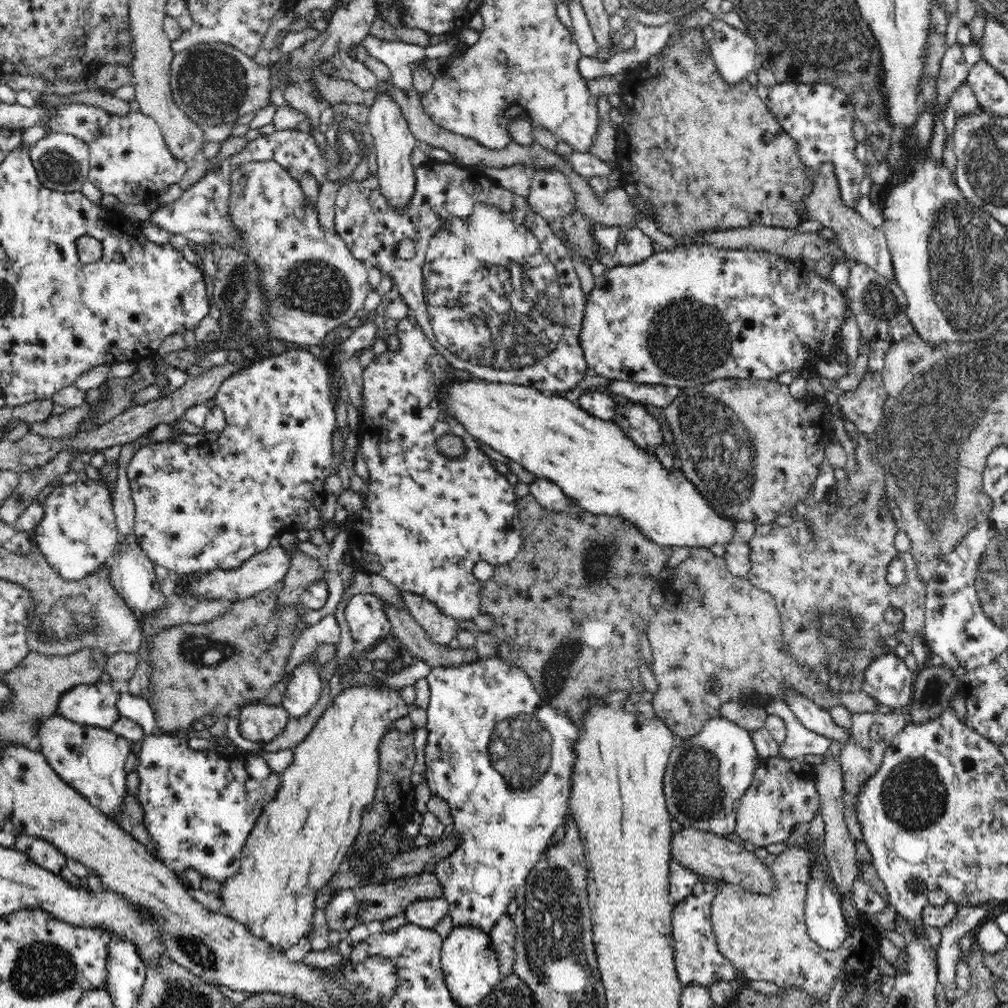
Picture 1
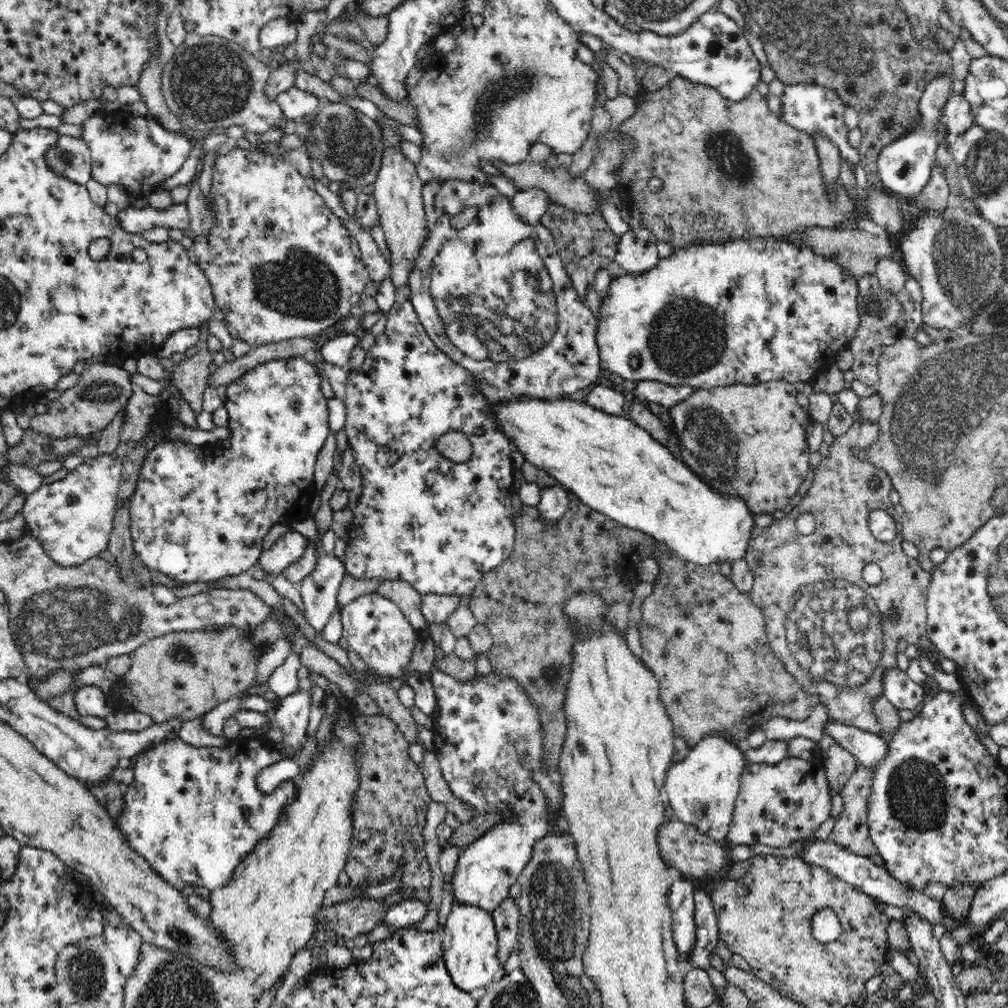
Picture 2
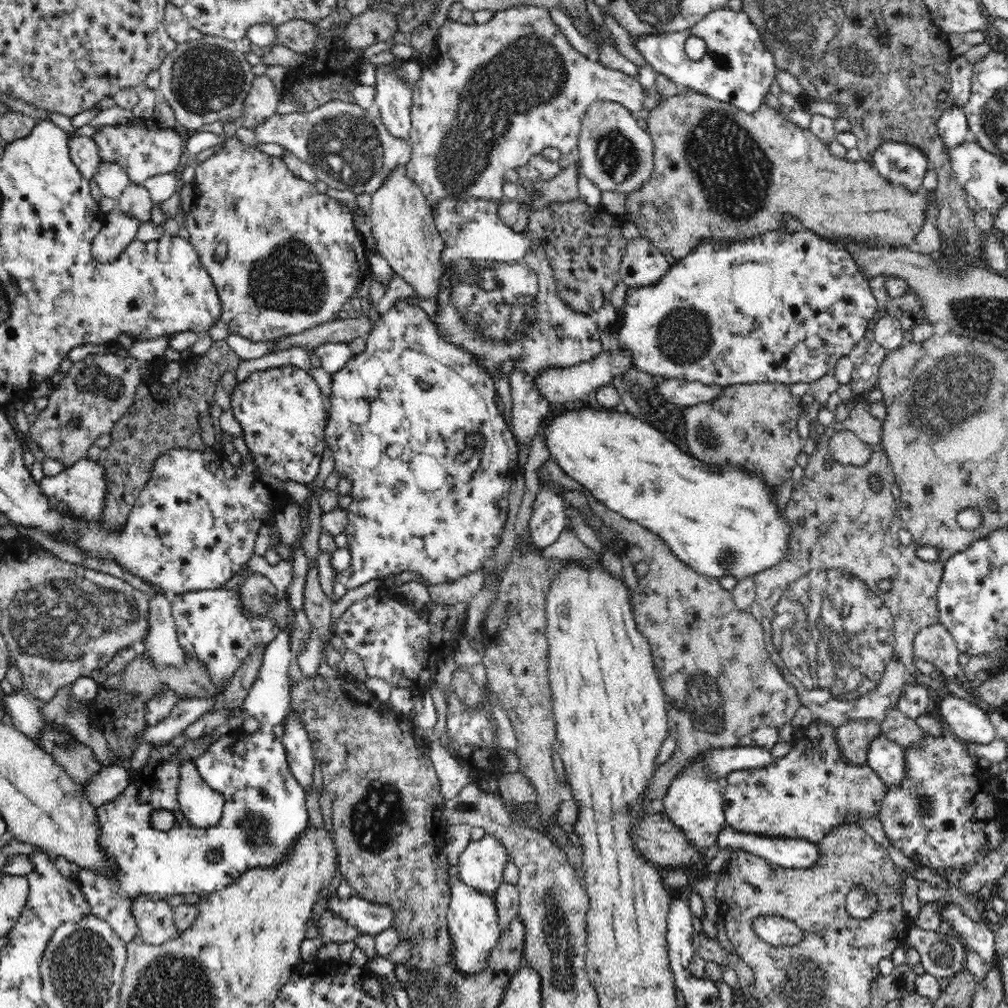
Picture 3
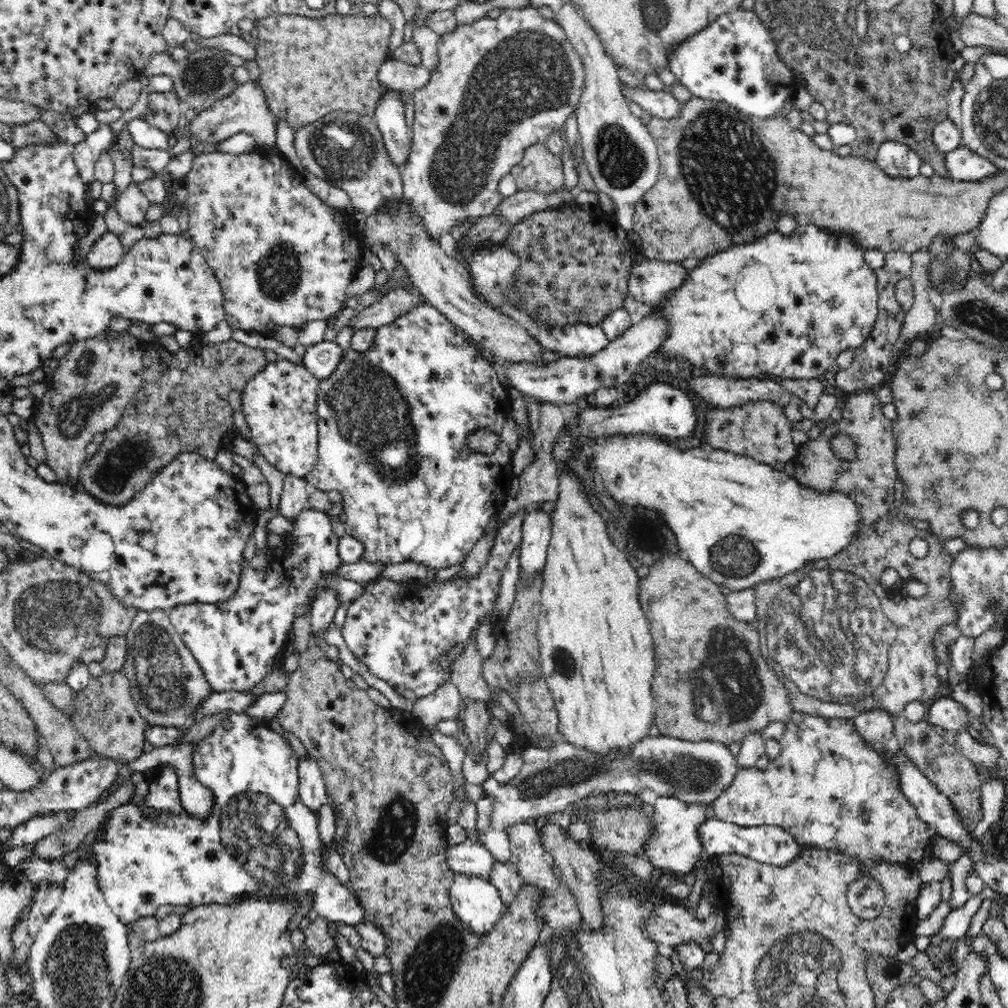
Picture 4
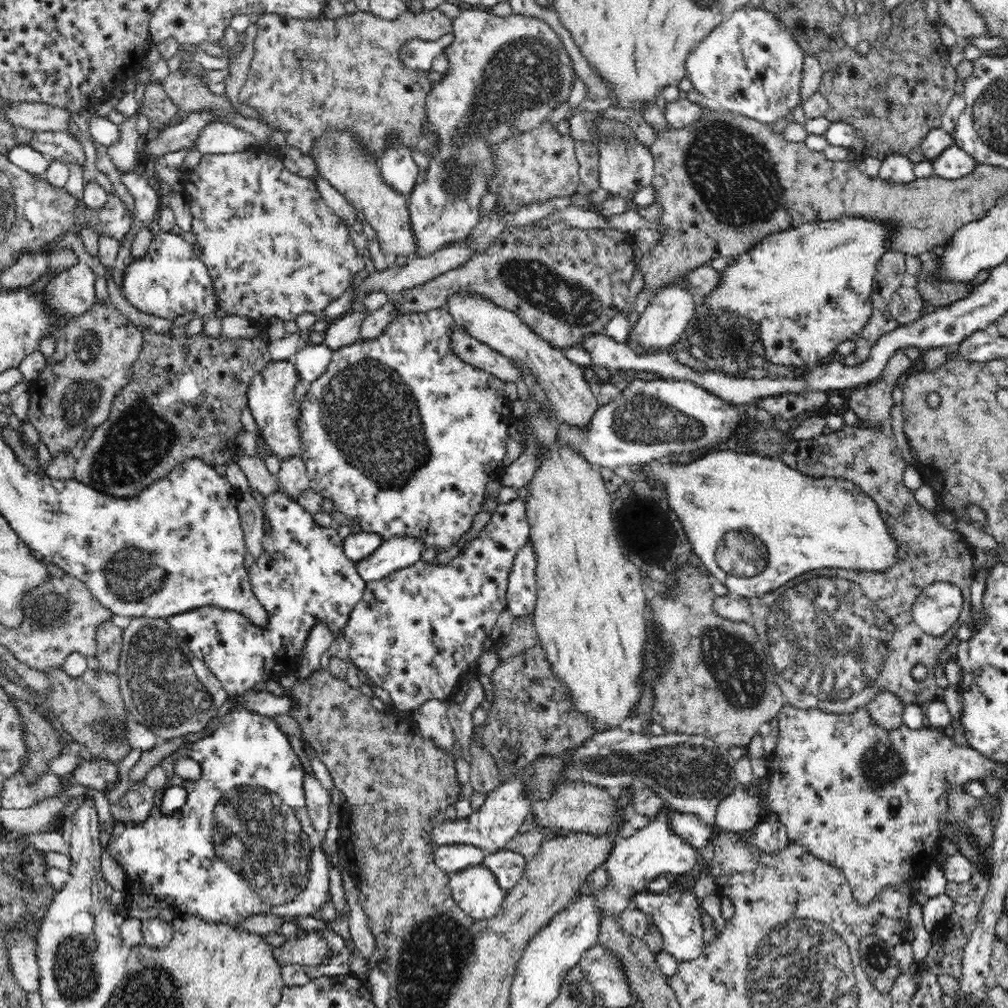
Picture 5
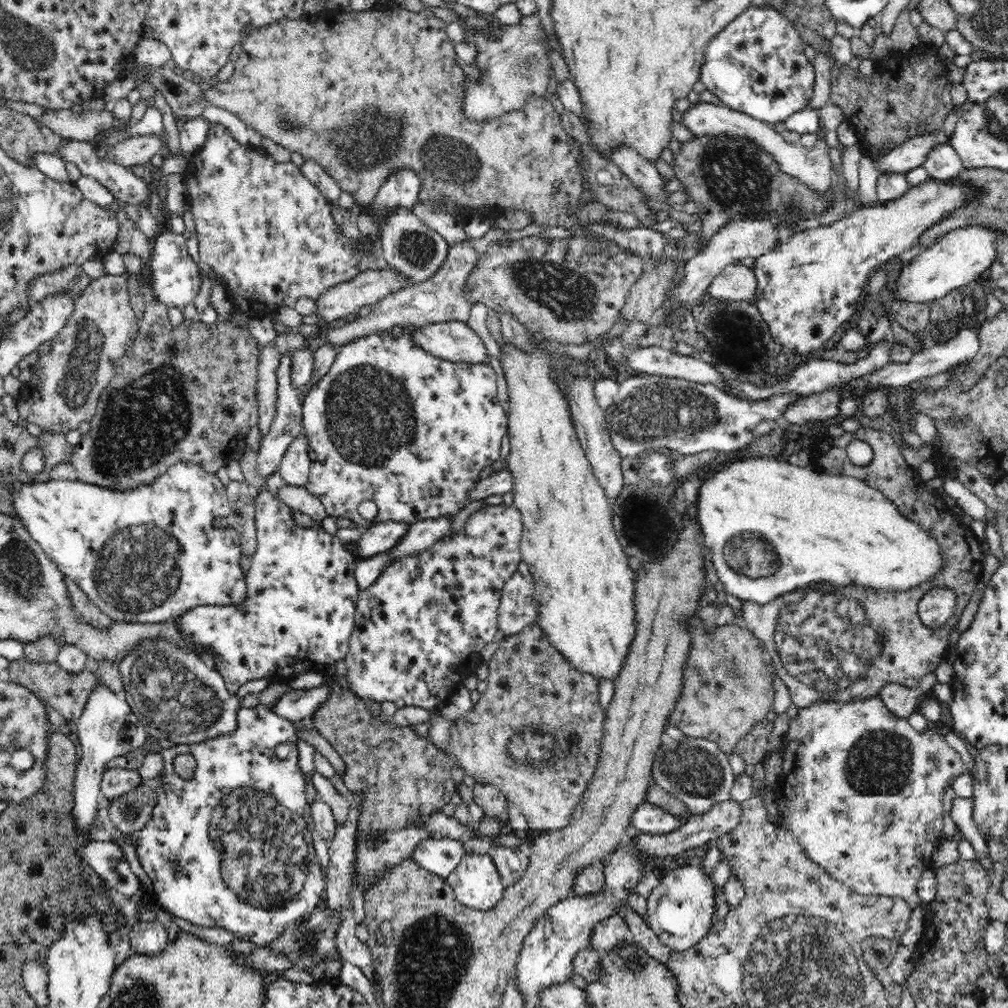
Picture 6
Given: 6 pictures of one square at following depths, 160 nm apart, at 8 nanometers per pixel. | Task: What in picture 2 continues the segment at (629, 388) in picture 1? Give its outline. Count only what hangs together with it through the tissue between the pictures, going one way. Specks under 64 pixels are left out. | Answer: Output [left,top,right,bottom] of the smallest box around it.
[633,381,694,408]

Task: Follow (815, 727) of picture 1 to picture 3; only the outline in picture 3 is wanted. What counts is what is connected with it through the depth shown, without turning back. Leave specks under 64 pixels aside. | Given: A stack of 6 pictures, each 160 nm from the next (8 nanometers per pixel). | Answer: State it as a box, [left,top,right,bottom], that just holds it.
[867,733,906,786]

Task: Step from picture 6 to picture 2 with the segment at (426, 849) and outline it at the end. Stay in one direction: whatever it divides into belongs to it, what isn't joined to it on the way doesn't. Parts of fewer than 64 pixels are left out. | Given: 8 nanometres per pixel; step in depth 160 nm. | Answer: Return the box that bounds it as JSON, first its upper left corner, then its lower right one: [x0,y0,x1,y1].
[428,668,553,913]

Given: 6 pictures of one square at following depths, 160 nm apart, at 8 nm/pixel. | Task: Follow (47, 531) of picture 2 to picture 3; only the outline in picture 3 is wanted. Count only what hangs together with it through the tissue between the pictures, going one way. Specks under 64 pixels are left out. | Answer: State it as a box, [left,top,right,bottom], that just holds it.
[39,459,105,521]

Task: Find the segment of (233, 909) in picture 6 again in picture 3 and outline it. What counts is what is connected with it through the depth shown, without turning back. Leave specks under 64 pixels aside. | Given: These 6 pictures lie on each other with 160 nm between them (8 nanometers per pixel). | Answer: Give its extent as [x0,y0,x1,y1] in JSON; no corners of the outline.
[76,726,393,943]

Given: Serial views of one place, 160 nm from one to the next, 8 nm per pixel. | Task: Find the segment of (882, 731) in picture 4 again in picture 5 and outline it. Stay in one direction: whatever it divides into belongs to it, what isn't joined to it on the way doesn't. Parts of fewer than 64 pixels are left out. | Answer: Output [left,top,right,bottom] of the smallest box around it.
[867,691,906,729]

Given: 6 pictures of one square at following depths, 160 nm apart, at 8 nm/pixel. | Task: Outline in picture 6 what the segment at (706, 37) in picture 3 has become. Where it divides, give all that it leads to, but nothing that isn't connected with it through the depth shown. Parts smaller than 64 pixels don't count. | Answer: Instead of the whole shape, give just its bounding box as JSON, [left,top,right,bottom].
[699,5,815,125]

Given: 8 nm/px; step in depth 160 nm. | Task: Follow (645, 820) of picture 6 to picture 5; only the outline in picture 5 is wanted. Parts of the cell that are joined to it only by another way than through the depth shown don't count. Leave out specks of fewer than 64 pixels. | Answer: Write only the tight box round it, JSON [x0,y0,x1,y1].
[668,812,722,850]

